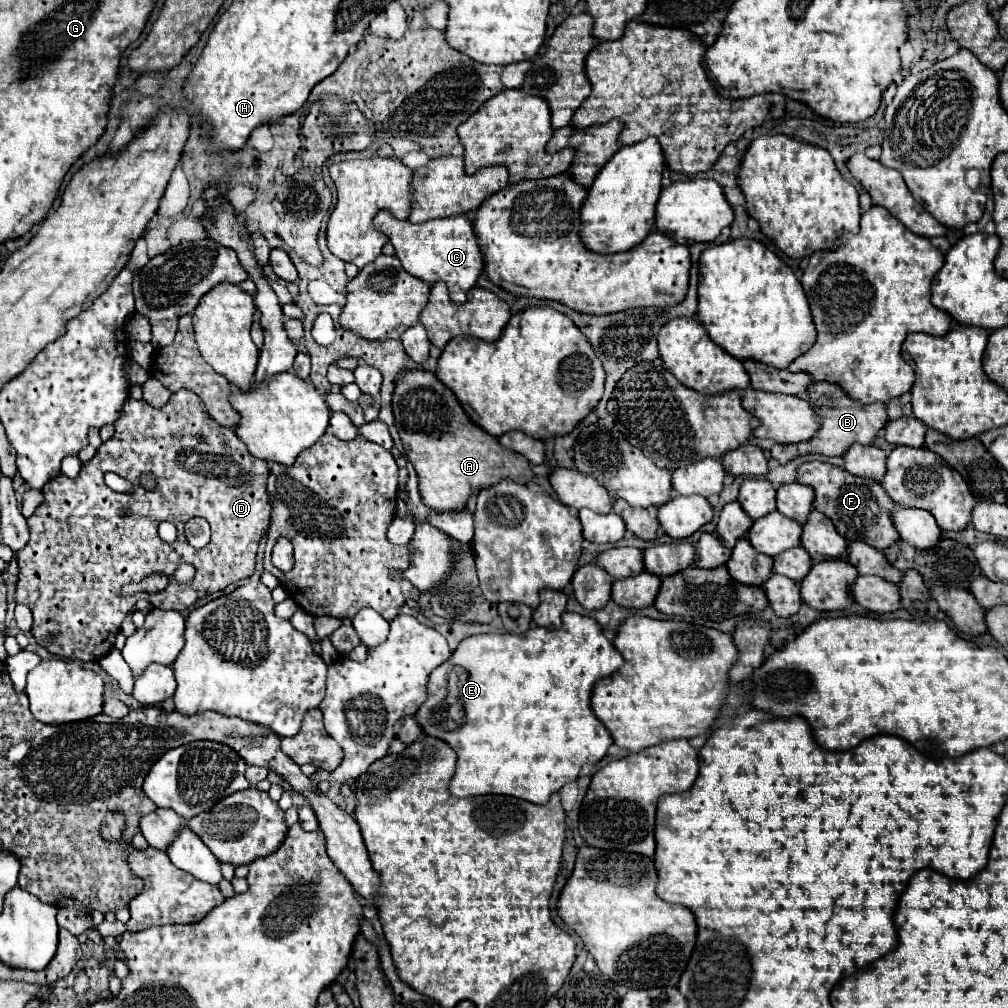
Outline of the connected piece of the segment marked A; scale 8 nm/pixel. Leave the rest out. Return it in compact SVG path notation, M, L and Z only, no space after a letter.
M422 369L400 375L394 397L394 419L408 459L418 473L422 501L436 513L462 511L472 493L496 485L502 479L530 483L534 473L530 463L514 451L502 447L496 437L470 421L456 395L440 379Z

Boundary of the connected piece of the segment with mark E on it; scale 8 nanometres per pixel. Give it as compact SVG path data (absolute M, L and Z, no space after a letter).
M568 611L562 613L562 627L554 629L554 631L544 629L544 627L532 627L524 635L494 633L494 635L472 635L472 637L466 637L458 645L458 649L452 653L452 657L446 663L442 663L438 669L434 669L434 673L430 673L430 693L428 693L428 699L416 711L416 719L422 725L424 733L432 735L432 737L438 737L438 739L444 739L458 753L456 775L450 781L450 793L454 797L474 797L474 795L488 795L488 793L512 795L512 797L518 797L518 799L526 799L530 803L546 805L552 793L560 791L566 783L578 779L578 773L580 773L580 769L584 765L596 765L600 759L606 757L608 747L612 745L612 737L610 737L608 729L602 725L602 721L592 713L590 697L592 697L594 683L598 679L604 679L604 677L612 675L622 665L624 665L624 657L604 637L602 625L596 619L580 615L580 613L568 613Z

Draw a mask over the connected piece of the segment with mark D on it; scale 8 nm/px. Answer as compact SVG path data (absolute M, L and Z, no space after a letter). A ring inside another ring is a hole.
M176 391L176 393L172 393L170 401L168 401L162 409L156 409L156 407L148 405L144 399L136 401L136 399L130 397L130 399L124 403L122 415L120 415L118 421L114 423L114 427L116 427L114 437L98 447L96 457L94 457L90 463L82 465L82 471L80 471L80 475L78 475L76 479L68 479L68 477L64 477L64 475L58 475L58 477L54 477L54 479L48 481L48 485L42 489L42 495L44 495L42 505L38 505L36 511L34 511L34 515L28 517L30 541L26 543L24 549L20 549L20 551L16 553L20 573L18 573L16 597L14 597L14 599L16 599L18 603L28 605L30 611L34 613L34 625L32 625L32 635L34 635L34 639L36 639L42 647L46 647L50 653L60 655L60 657L64 657L64 659L98 661L98 659L102 659L106 653L110 653L110 649L114 647L114 639L116 639L116 635L118 635L118 629L120 629L122 621L126 619L128 613L134 611L134 605L136 605L138 599L146 599L152 607L158 607L158 609L186 611L188 607L192 607L192 605L194 605L198 599L202 599L204 595L222 591L224 587L228 587L228 585L232 585L232 583L238 583L238 581L242 581L242 579L248 579L248 577L252 575L252 571L254 571L258 541L262 539L262 535L266 533L266 529L268 529L268 525L270 525L270 509L272 509L272 507L270 507L270 497L268 497L268 491L266 491L266 479L268 479L268 473L270 473L270 471L268 471L268 463L262 461L262 459L252 457L252 455L248 453L246 445L236 437L234 429L224 427L224 425L218 425L218 423L208 415L208 411L206 411L202 399L200 399L196 393L190 393L190 391ZM106 471L112 471L112 473L124 477L126 481L130 481L132 487L134 487L134 493L130 493L130 495L126 495L126 493L116 493L116 491L112 491L110 487L106 487L106 483L104 483L104 479L102 479L102 475L104 475ZM144 471L160 473L160 481L158 481L158 485L156 485L156 491L146 491L146 489L140 487L138 477L140 477L140 473L144 473ZM122 507L130 507L130 515L128 515L128 517L122 517L122 515L120 515L120 513L122 513ZM190 517L204 517L204 519L208 519L208 523L212 525L212 541L208 543L208 547L204 547L204 549L194 549L194 547L190 547L190 543L186 541L186 537L184 537L184 523L186 523ZM162 521L172 521L172 523L176 525L176 529L178 529L178 539L176 539L174 543L164 543L164 541L158 537L158 525L160 525ZM180 563L192 563L192 565L196 567L196 579L194 579L190 585L178 585L178 583L172 579L172 573L174 573L174 569L176 569ZM154 573L162 573L162 575L168 577L168 587L166 587L164 591L158 591L158 593L144 593L144 591L140 591L140 593L130 595L130 597L120 597L120 587L122 587L122 585L126 585L126 583L140 583L140 581L144 581L146 577L150 577L150 575L154 575ZM46 635L54 635L54 641L52 641L52 643L46 643L46 641L44 641Z

